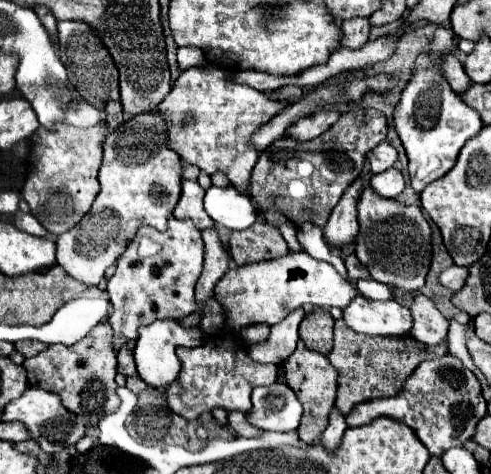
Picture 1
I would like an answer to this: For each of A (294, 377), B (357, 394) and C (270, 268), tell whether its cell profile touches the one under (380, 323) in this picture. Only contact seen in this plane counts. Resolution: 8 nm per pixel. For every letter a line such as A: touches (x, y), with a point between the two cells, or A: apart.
A: apart
B: touches (368, 334)
C: touches (351, 301)

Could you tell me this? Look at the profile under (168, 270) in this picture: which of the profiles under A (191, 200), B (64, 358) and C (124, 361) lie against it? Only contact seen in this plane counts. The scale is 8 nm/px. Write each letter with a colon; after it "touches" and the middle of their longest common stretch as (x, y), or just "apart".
A: touches (188, 218)
B: touches (112, 335)
C: touches (125, 342)

